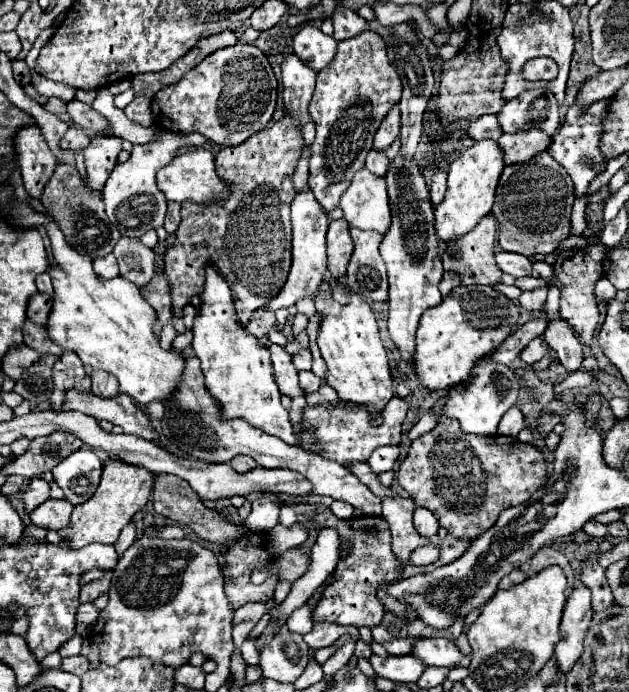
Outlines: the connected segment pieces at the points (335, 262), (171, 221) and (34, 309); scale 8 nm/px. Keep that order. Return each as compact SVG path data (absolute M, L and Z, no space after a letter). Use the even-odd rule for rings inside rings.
M336 219L330 223L326 233L328 247L328 271L334 279L346 275L346 265L352 257L352 237L348 231L348 223L344 219Z
M170 201L168 203L168 215L166 215L164 227L166 227L168 233L172 233L178 227L178 223L180 223L180 205L174 203L174 201Z
M36 293L30 301L28 301L28 319L36 325L46 325L48 323L48 317L50 317L50 311L52 311L52 299L48 295L42 295L42 293Z

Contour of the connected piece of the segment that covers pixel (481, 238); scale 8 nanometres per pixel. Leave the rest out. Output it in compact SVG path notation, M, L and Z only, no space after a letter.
M486 215L480 219L480 223L462 235L460 239L452 239L452 243L444 243L444 253L440 257L442 267L446 273L456 273L460 277L462 285L482 283L482 285L496 285L502 279L502 271L494 261L494 243L496 243L496 219L492 215Z

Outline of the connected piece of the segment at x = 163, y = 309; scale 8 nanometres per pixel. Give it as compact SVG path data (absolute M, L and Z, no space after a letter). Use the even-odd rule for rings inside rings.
M166 273L154 275L152 283L148 283L148 287L140 287L140 293L152 305L152 309L158 313L158 325L154 329L156 329L156 335L160 335L162 327L174 321L172 303L170 303L172 301L172 289L168 287Z

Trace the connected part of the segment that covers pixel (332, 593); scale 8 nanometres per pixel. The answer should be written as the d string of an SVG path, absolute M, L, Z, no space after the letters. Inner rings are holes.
M324 503L316 505L316 513L312 517L316 529L332 527L340 535L340 543L348 545L348 553L340 557L330 585L324 589L322 597L334 597L334 623L350 625L350 627L376 627L382 621L384 607L376 599L376 585L400 579L402 563L396 559L392 551L392 539L388 531L388 521L384 517L354 517L354 519L338 519Z

